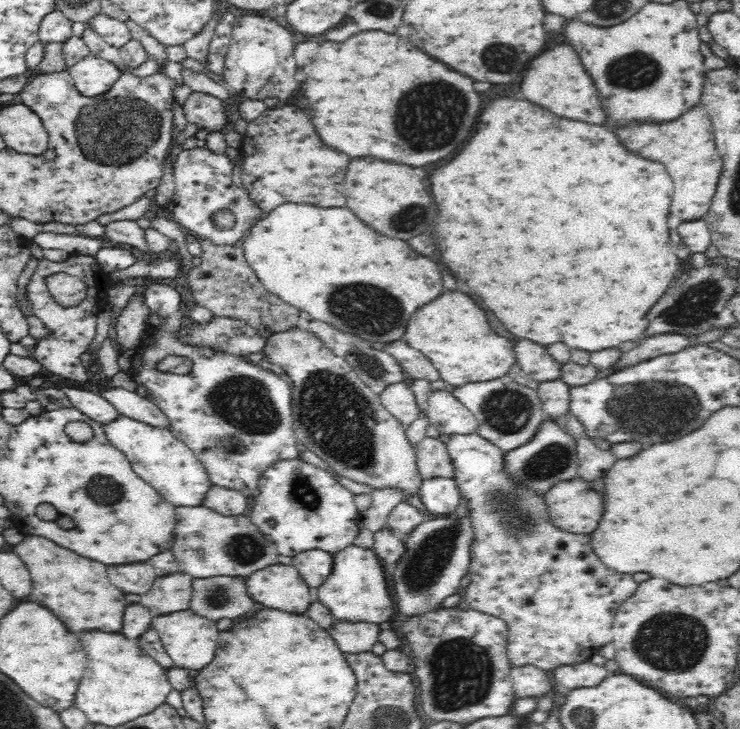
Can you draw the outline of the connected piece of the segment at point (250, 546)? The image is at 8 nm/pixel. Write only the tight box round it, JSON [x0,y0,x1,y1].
[172,505,278,576]

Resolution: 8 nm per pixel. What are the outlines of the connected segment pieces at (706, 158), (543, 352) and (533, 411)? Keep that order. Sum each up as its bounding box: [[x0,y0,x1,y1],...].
[[618,104,722,223],[514,340,561,383],[451,375,549,452]]

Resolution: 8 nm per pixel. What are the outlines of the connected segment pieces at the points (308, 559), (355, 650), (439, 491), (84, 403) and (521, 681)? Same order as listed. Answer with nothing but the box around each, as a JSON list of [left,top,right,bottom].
[[293,549,334,588],[330,621,380,655],[417,479,461,516],[62,387,120,424],[509,666,554,698]]

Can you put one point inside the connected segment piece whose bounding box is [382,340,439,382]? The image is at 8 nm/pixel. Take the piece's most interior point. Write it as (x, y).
(414, 366)

